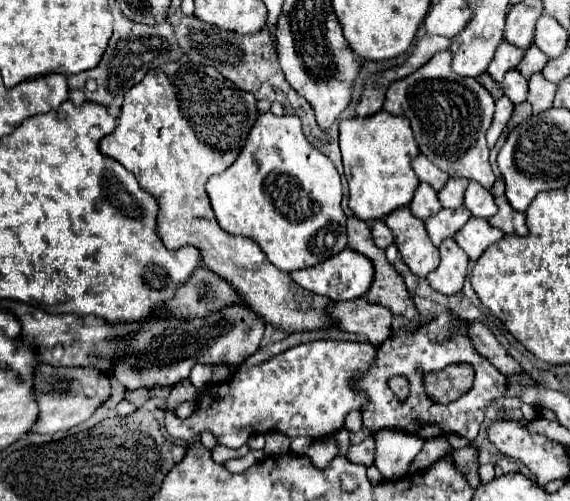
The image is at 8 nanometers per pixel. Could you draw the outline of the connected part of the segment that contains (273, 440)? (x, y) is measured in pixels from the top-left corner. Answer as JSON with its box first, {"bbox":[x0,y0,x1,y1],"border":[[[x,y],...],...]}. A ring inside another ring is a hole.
{"bbox":[264,432,292,454],"border":[[[268,432],[266,434],[264,452],[266,454],[282,454],[282,452],[288,452],[290,450],[290,442],[292,442],[290,436],[284,436],[280,432]]]}

